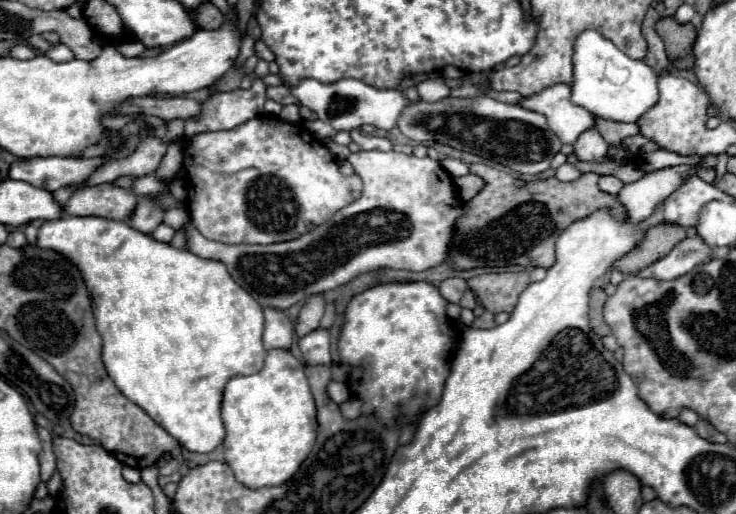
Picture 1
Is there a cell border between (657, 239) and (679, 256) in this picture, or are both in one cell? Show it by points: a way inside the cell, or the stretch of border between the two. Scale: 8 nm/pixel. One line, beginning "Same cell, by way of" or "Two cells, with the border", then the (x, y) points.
Two cells, with the border (636, 274), (639, 270), (667, 256), (679, 242), (688, 237)

